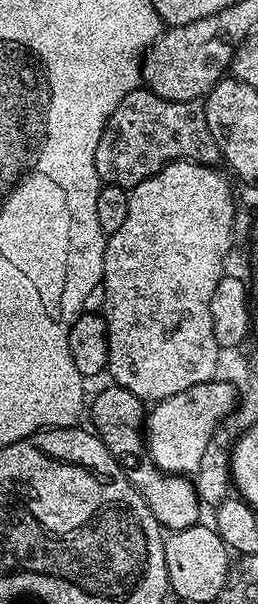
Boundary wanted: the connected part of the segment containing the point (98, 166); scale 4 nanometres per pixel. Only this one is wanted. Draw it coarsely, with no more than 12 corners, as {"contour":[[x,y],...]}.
{"contour":[[127,93],[99,137],[102,184],[176,159],[217,165],[201,101]]}

